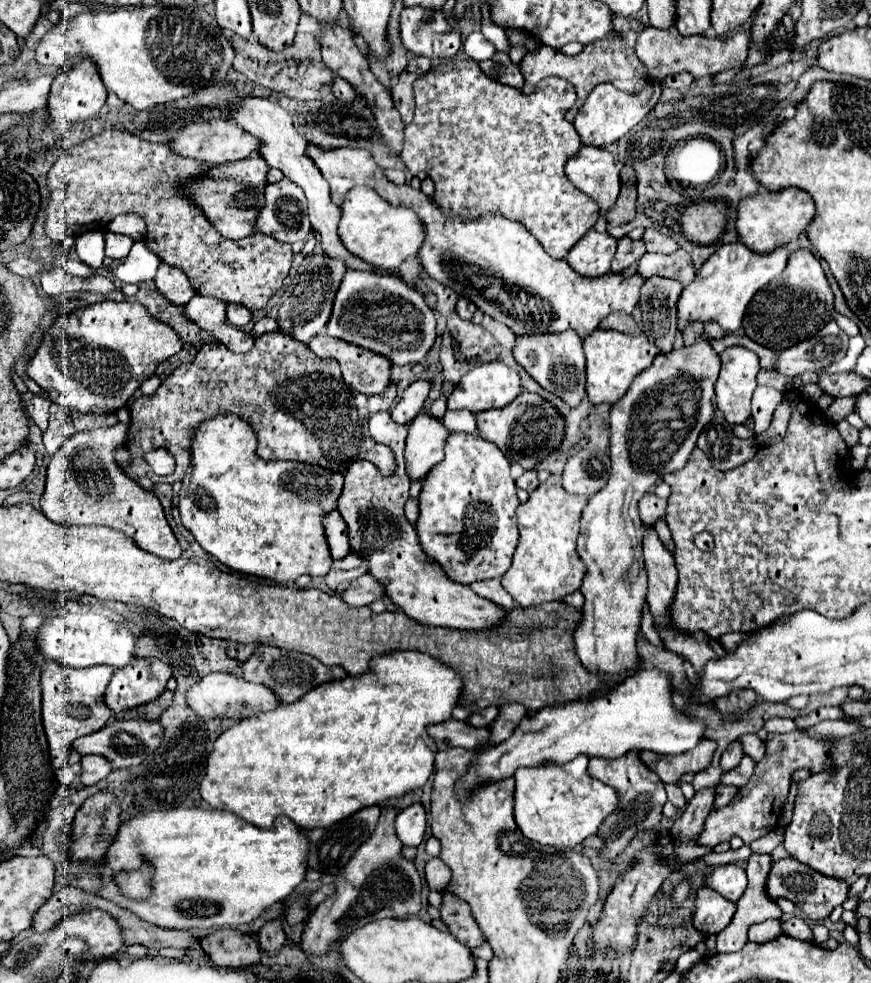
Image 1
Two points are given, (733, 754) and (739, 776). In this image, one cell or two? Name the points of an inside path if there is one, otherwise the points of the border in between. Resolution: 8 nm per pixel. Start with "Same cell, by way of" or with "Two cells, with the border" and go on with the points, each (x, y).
Two cells, with the border (724, 773), (730, 772), (731, 770), (733, 770), (733, 768), (737, 768), (737, 766), (741, 763), (741, 760), (743, 759), (744, 755)

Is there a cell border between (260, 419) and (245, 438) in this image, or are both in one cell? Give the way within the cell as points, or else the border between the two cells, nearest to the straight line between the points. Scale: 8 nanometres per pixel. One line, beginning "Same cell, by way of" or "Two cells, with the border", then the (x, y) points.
Two cells, with the border (212, 418), (219, 412), (240, 414), (245, 420), (250, 421), (255, 434), (257, 434), (257, 454), (263, 460), (279, 460)

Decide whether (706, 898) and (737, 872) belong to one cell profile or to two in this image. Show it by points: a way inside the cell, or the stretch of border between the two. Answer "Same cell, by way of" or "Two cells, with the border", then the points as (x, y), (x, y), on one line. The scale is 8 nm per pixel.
Two cells, with the border (704, 885), (707, 888), (711, 888), (711, 890), (718, 892), (723, 898), (725, 898), (725, 900), (729, 900), (729, 902), (736, 903)

